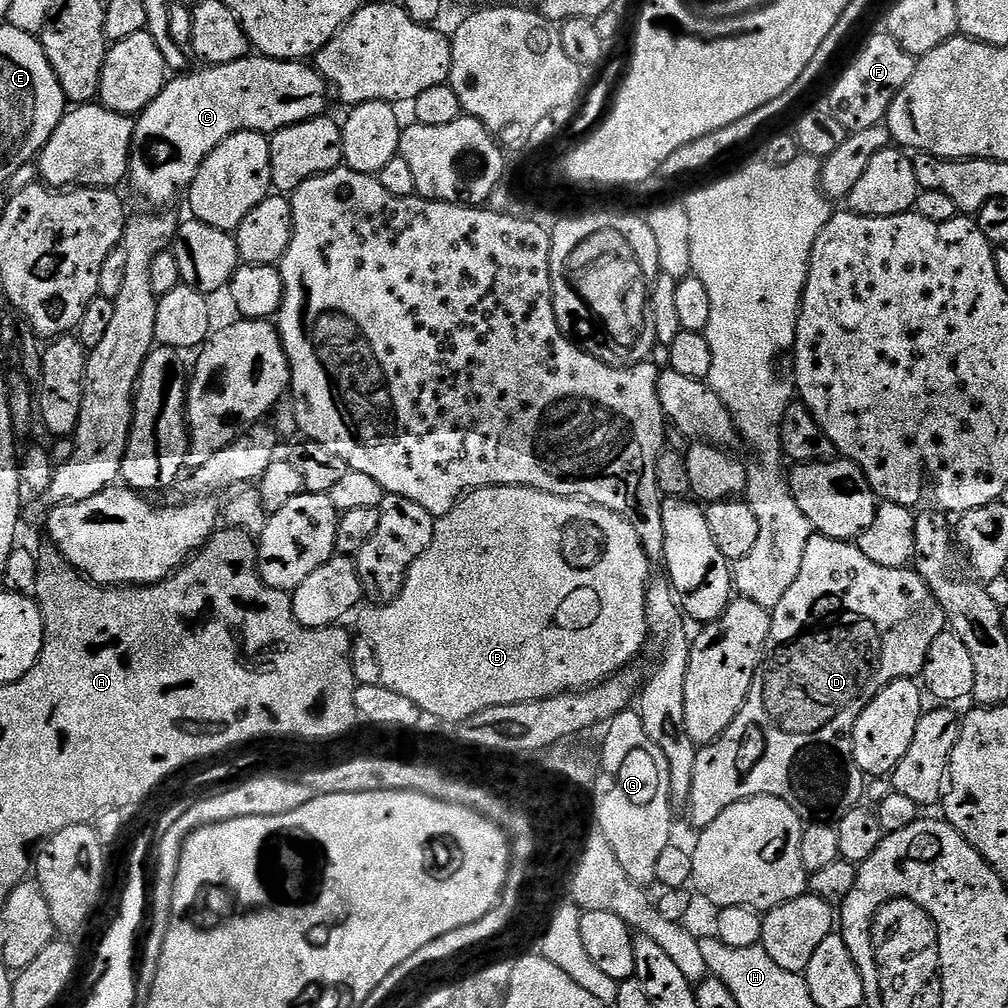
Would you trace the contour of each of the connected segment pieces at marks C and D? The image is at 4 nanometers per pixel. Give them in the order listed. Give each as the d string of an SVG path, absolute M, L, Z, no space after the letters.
M249 54L238 62L214 64L201 69L201 72L192 70L169 79L158 98L147 104L135 121L136 133L132 136L126 184L132 187L138 199L153 204L156 210L163 209L160 207L170 203L179 192L180 195L187 193L202 162L219 144L226 142L226 138L239 132L271 134L286 126L313 120L329 111L330 89L324 77L315 67L304 62L271 60L269 56Z
M819 534L812 535L810 542L806 542L806 554L802 554L802 570L798 570L798 578L794 578L794 586L790 586L790 590L782 594L782 602L778 602L778 606L771 609L770 615L772 621L770 634L766 638L764 657L760 660L746 702L740 707L740 713L736 715L732 725L713 744L703 745L696 753L692 789L686 801L688 816L692 819L696 830L710 826L710 822L714 822L714 818L718 818L718 814L722 814L726 806L734 806L734 802L749 800L755 796L773 796L786 802L786 806L793 808L805 822L835 822L850 810L861 807L866 796L866 777L858 762L852 760L850 739L852 728L858 722L862 710L866 710L866 706L870 706L870 702L874 702L874 698L886 686L890 686L895 680L910 680L923 673L926 654L930 654L930 646L934 646L934 638L938 638L938 634L946 630L942 606L915 567L878 566L878 562L870 562L870 558L862 554L859 543L826 538Z

